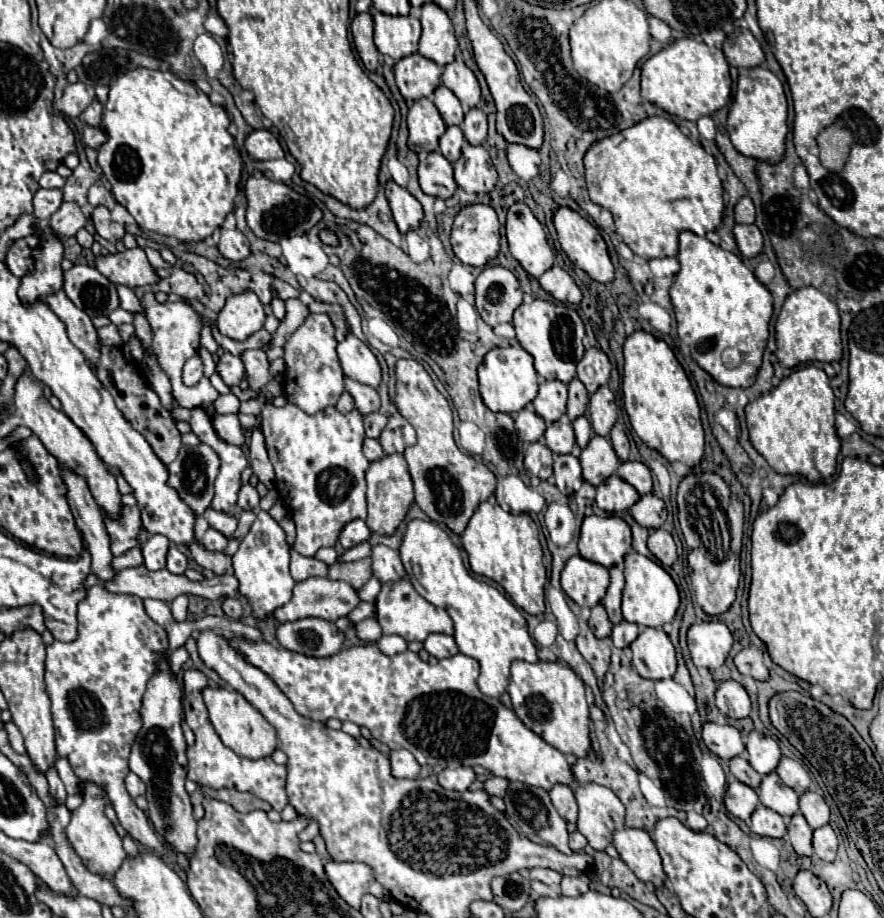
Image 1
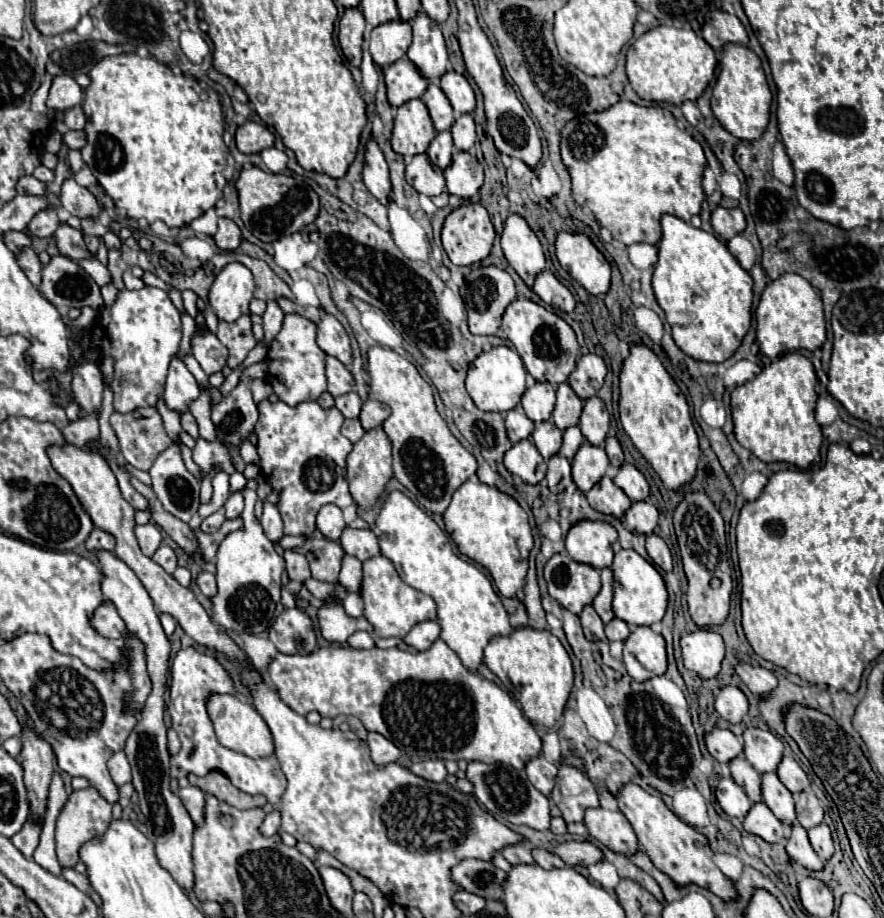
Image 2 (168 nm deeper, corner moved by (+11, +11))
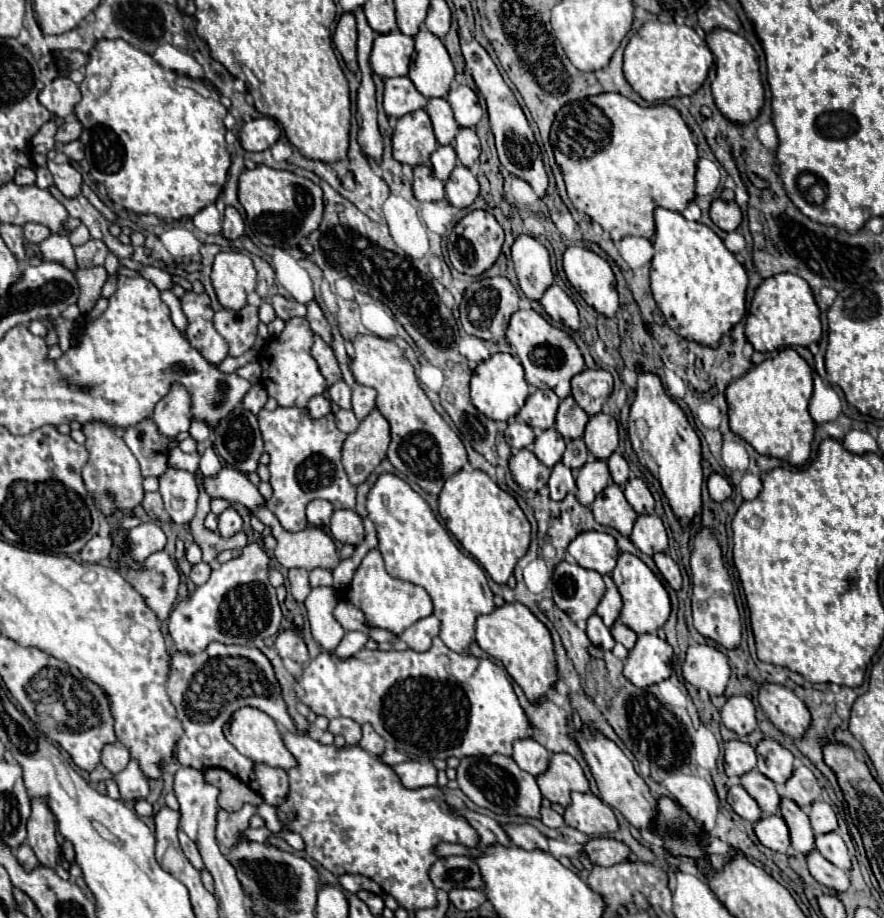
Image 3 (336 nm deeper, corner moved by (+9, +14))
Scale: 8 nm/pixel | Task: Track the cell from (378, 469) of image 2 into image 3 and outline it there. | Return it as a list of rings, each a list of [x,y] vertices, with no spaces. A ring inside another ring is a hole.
[[[373,410],[359,424],[359,430],[345,438],[341,450],[343,466],[353,486],[363,484],[381,460],[385,460],[389,442],[389,422],[379,414],[379,410]]]

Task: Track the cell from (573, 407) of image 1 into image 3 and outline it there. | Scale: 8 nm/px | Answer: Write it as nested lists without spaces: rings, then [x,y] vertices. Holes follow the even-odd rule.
[[[567,396],[559,404],[557,418],[555,418],[555,428],[559,430],[559,434],[563,434],[565,440],[581,438],[587,420],[589,420],[587,412],[571,396]]]

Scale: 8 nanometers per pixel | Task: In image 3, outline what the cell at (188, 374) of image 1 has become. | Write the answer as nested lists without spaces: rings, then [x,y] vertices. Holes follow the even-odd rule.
[[[179,382],[171,384],[169,394],[157,402],[155,412],[153,412],[153,420],[159,428],[161,434],[165,436],[177,436],[179,432],[189,430],[191,424],[191,394],[187,392],[187,388]]]

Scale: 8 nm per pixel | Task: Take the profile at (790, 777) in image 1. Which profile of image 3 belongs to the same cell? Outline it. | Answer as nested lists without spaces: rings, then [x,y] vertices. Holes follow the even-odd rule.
[[[799,766],[793,770],[791,778],[785,782],[781,792],[783,792],[783,796],[797,802],[803,810],[807,810],[811,806],[811,802],[815,802],[819,798],[821,786],[807,766]]]

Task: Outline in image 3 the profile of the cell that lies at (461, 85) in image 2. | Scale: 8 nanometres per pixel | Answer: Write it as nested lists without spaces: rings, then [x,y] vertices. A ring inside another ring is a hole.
[[[455,84],[447,94],[447,102],[451,104],[451,108],[455,112],[455,120],[459,126],[473,128],[481,120],[483,112],[481,112],[477,94],[469,86]]]

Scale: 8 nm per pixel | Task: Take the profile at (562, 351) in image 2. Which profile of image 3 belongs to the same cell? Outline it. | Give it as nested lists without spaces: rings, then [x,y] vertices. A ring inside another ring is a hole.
[[[533,308],[529,310],[517,310],[507,326],[507,340],[515,348],[523,368],[525,368],[525,380],[537,388],[551,388],[559,398],[569,396],[571,392],[571,378],[579,374],[585,368],[583,356],[575,344],[575,340],[563,330],[553,324],[549,324],[539,312]]]

